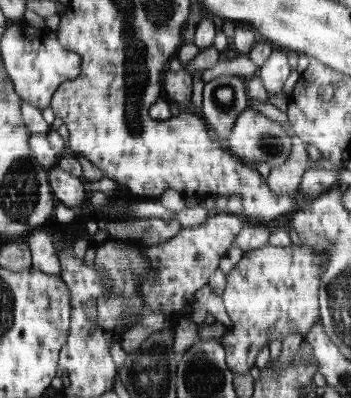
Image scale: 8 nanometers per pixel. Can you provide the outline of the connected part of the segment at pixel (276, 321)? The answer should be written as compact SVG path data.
M307 243L291 244L286 247L267 244L243 253L243 258L235 264L229 274L226 274L226 287L222 296L233 326L223 337L215 339L224 348L226 364L232 373L241 374L251 370L258 356L266 353L271 342L286 340L289 335L300 335L305 338L311 331L320 320L318 290L321 284L321 272L325 270L323 267L325 260L327 255L315 253L315 249Z

